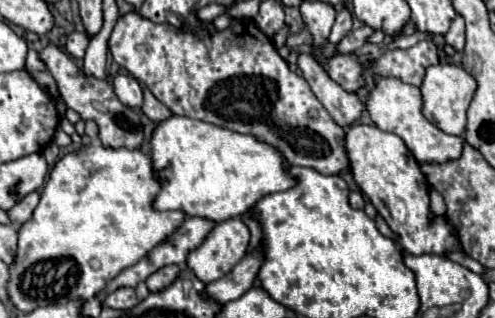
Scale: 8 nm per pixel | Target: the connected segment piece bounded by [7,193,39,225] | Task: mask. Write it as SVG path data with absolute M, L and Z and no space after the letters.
M29 193L25 199L21 199L21 203L13 205L13 207L7 211L11 223L13 223L13 225L15 225L15 223L25 223L25 221L31 217L33 209L37 207L37 203L39 203L39 193Z

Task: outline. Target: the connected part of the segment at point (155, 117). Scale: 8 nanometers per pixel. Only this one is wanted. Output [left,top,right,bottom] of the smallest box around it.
[141,87,171,123]

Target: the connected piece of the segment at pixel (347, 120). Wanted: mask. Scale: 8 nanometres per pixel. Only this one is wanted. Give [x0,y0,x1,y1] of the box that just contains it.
[297,53,363,127]

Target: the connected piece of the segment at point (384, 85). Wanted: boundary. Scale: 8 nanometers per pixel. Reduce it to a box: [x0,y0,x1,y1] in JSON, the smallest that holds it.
[365,77,463,163]

